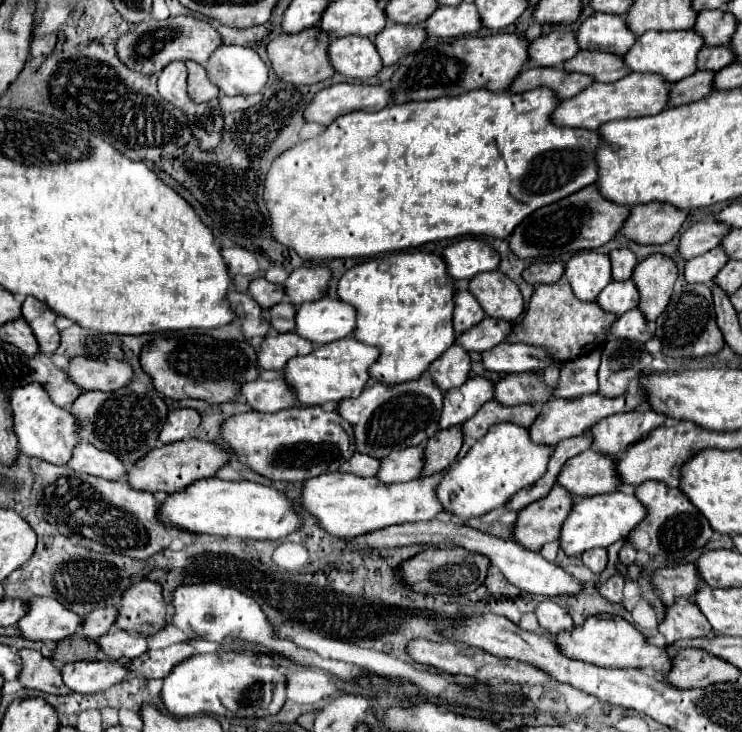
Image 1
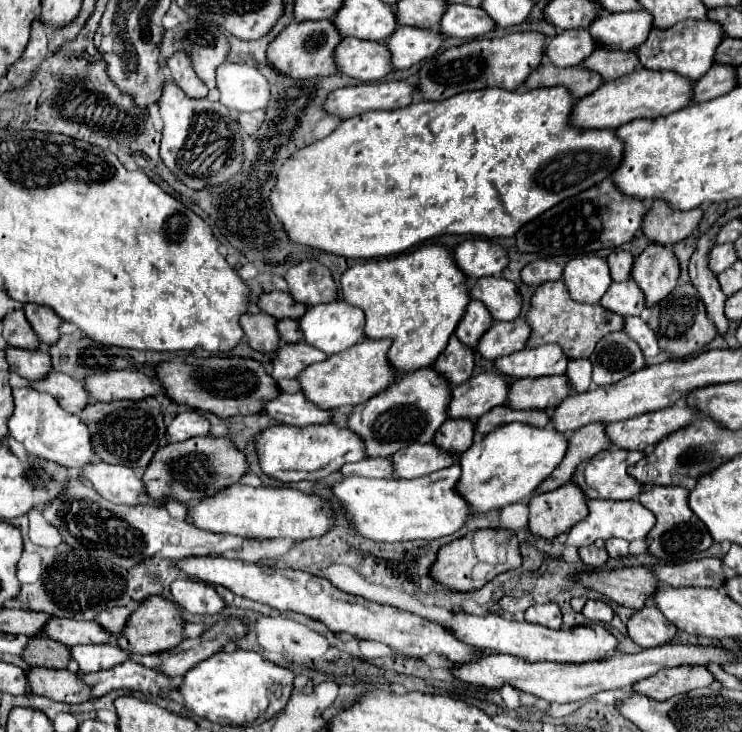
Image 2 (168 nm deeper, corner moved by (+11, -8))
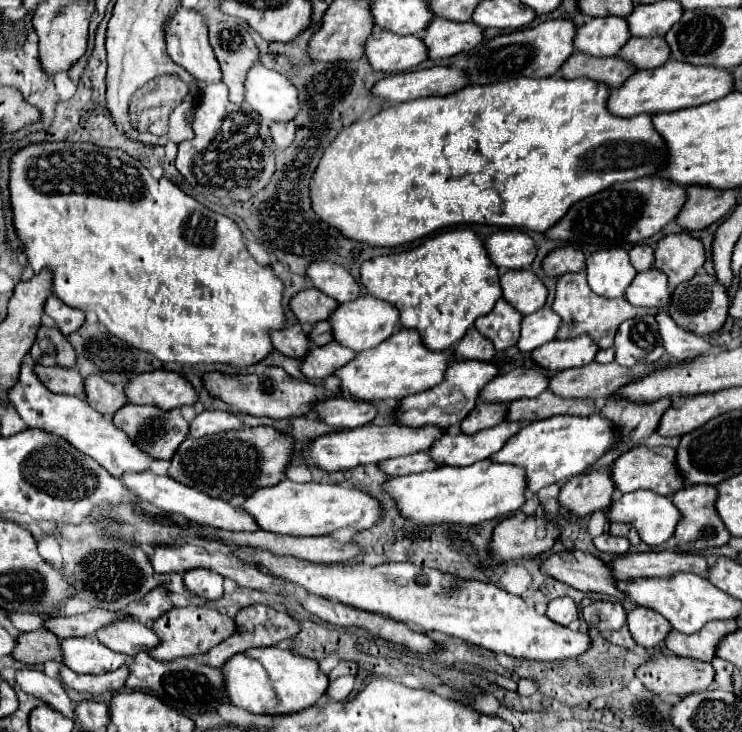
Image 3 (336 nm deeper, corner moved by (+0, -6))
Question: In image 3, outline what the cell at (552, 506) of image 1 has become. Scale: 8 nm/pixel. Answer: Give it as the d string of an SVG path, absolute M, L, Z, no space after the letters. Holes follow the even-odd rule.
M594 469L588 473L580 473L570 477L558 495L558 503L576 517L586 517L596 511L606 511L612 503L614 483L610 479L610 471Z

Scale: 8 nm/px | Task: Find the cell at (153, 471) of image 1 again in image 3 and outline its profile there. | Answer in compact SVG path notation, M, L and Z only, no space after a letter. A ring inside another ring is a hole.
M272 427L236 429L200 439L184 439L170 461L168 475L188 487L206 491L206 495L220 497L232 505L242 503L252 491L276 485L284 479L284 469L290 459L292 439L280 435Z

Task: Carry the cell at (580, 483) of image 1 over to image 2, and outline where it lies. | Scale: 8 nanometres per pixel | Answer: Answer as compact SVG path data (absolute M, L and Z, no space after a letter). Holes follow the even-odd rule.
M611 449L609 453L599 453L577 467L573 483L577 483L589 499L637 499L643 493L643 485L627 475L627 465L635 465L645 457L645 451Z

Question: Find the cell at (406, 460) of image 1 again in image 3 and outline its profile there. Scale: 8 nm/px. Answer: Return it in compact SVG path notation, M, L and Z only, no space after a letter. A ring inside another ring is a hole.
M500 423L488 431L474 435L448 433L432 443L432 451L428 451L428 455L436 465L466 467L500 451L502 445L520 431L520 427L522 423Z

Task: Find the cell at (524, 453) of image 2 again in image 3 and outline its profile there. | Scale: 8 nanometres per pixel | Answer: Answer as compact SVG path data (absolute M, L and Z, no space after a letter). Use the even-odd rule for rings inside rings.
M592 413L590 417L570 417L570 415L558 415L552 419L532 421L524 425L516 435L512 435L500 453L492 455L490 461L498 463L510 463L526 473L526 491L528 495L536 495L542 487L552 483L564 483L572 475L584 473L588 467L592 467L606 451L608 447L616 445L614 427L608 419L602 419L600 415Z

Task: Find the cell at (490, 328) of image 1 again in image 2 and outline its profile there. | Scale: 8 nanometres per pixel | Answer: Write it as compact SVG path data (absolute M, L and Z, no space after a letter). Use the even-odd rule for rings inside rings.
M517 317L515 321L505 321L505 323L495 321L493 327L481 337L475 351L481 353L481 357L493 361L525 349L529 335L531 335L531 327L523 317Z

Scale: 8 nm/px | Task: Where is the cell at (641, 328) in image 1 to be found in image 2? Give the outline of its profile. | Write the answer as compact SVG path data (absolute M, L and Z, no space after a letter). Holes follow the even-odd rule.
M625 317L625 331L639 343L645 357L657 357L659 353L663 353L657 343L655 331L641 317Z

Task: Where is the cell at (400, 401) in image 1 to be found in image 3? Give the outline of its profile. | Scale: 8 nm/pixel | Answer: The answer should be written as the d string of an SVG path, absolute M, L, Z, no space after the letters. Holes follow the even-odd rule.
M454 361L454 363L450 363L442 383L422 391L422 393L408 395L408 397L400 399L400 403L396 407L396 415L398 415L396 423L408 425L408 427L434 425L434 427L440 427L440 431L448 431L452 427L458 427L462 423L462 419L474 409L478 391L490 379L494 379L498 371L500 369L494 361L490 361L490 363L480 363L480 361Z

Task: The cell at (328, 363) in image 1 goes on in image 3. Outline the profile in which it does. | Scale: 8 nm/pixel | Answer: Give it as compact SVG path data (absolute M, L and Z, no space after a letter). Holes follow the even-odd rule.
M398 329L378 347L356 353L356 357L350 363L336 369L334 377L340 379L342 395L350 395L360 401L402 399L438 385L444 379L444 369L452 359L454 359L452 349L440 353L428 351L414 329Z

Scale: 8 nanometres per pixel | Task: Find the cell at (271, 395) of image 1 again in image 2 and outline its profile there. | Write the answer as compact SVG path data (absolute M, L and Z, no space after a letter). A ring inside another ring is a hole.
M281 393L277 399L265 405L265 413L279 423L299 425L299 427L323 425L323 423L331 423L333 419L331 411L317 407L303 393L293 393L293 395Z

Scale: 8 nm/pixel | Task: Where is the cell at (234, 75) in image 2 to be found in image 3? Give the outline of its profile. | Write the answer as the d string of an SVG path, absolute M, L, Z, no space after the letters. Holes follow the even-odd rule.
M256 63L244 81L244 101L268 121L292 121L298 111L296 87L278 71Z

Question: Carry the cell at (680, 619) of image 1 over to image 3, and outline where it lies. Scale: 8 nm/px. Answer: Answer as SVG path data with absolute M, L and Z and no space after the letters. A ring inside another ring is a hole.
M636 607L634 611L628 613L628 627L630 627L632 639L638 645L648 649L664 643L664 639L672 631L672 625L668 623L668 619L664 619L660 613L646 607Z

